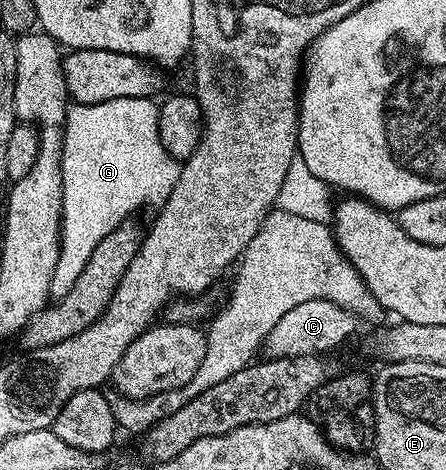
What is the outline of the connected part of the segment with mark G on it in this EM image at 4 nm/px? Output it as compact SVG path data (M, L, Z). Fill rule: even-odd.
M150 97L110 99L93 105L73 104L64 121L62 143L62 211L60 254L50 279L50 294L59 299L74 287L94 247L149 201L160 207L178 183L181 162L164 150L158 135L159 104Z

